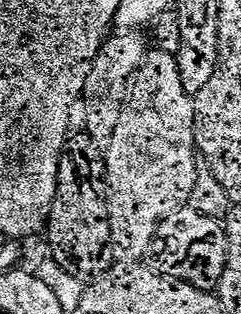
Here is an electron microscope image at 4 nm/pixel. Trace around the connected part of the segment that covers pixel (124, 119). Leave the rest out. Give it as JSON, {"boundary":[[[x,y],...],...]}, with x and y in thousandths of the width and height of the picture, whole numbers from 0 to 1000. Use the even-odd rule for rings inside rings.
{"boundary":[[[631,153],[593,175],[589,194],[548,232],[548,258],[531,268],[531,309],[515,318],[515,341],[490,369],[490,408],[473,408],[473,433],[456,433],[456,459],[427,481],[432,497],[432,589],[448,634],[448,710],[465,742],[461,780],[502,796],[510,818],[531,828],[581,828],[631,793],[631,755],[647,748],[647,720],[693,682],[718,682],[776,646],[788,599],[805,592],[813,545],[822,538],[822,481],[813,436],[805,433],[805,357],[797,354],[797,312],[755,280],[755,242],[739,229],[726,182],[685,159]]]}

